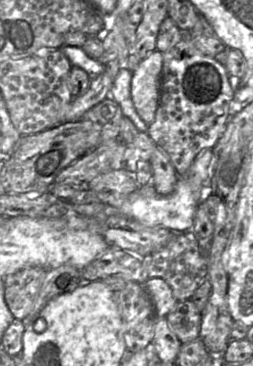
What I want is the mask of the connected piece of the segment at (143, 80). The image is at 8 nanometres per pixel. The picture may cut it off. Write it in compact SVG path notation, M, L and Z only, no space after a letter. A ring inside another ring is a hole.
M157 49L142 59L132 72L131 97L137 113L150 125L156 116L161 95L163 53Z

